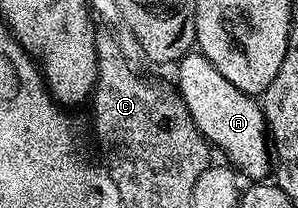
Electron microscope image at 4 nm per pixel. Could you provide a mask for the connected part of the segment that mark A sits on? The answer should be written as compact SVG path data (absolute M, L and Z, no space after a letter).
M188 52L179 59L179 87L177 93L183 99L193 124L216 151L223 150L228 163L247 180L263 180L273 166L273 154L269 149L267 121L263 119L263 107L252 95L233 88L204 54Z

